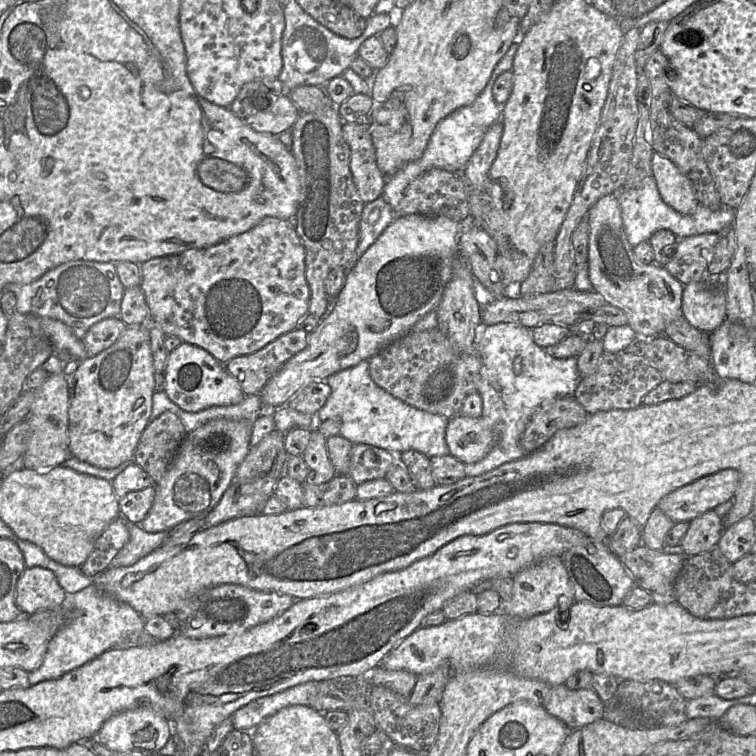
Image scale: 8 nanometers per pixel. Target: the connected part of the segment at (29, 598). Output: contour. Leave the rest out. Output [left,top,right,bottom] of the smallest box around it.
[15,566,66,615]

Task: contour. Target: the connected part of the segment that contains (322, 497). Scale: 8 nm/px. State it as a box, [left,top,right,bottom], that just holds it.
[303,475,356,507]

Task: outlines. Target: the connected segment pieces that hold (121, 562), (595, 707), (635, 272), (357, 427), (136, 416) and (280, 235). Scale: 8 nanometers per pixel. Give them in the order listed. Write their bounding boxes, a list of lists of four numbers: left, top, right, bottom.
[[109,522,168,567],[546,684,605,731],[588,194,684,338],[316,361,449,458],[68,323,155,469],[140,218,310,364]]

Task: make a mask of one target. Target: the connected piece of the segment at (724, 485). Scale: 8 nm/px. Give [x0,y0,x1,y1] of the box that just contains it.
[657,469,739,523]

